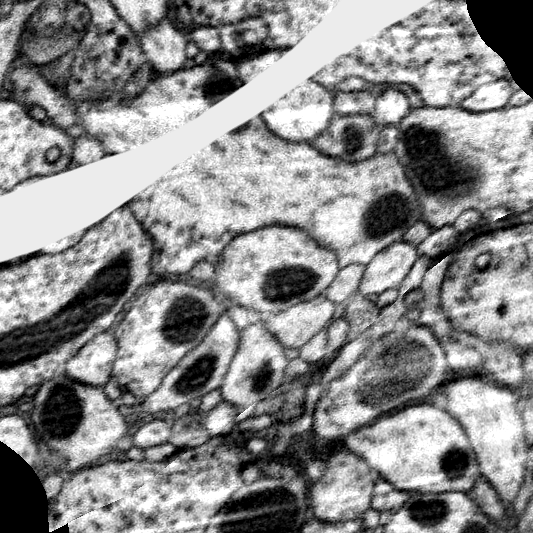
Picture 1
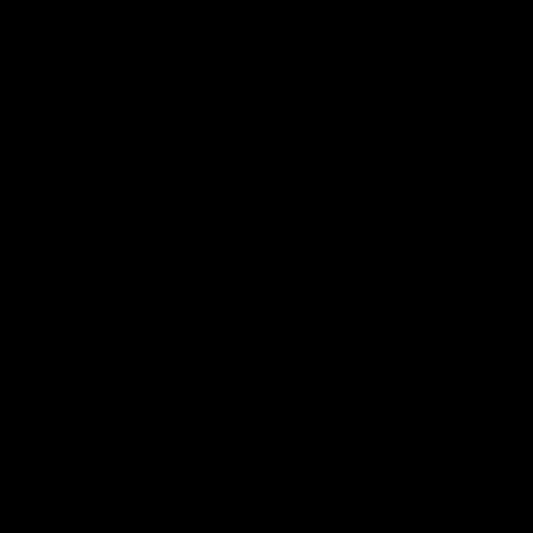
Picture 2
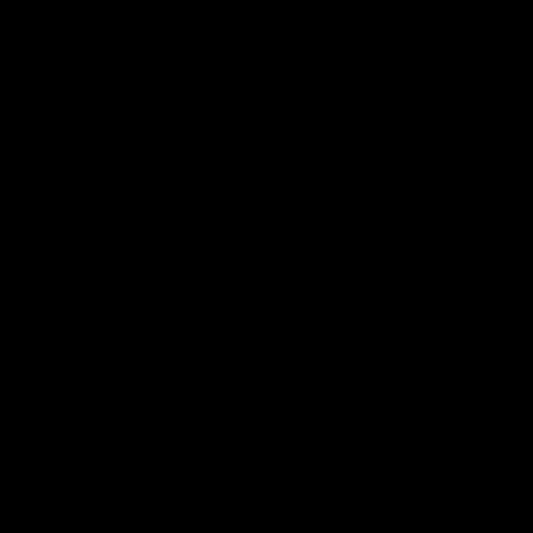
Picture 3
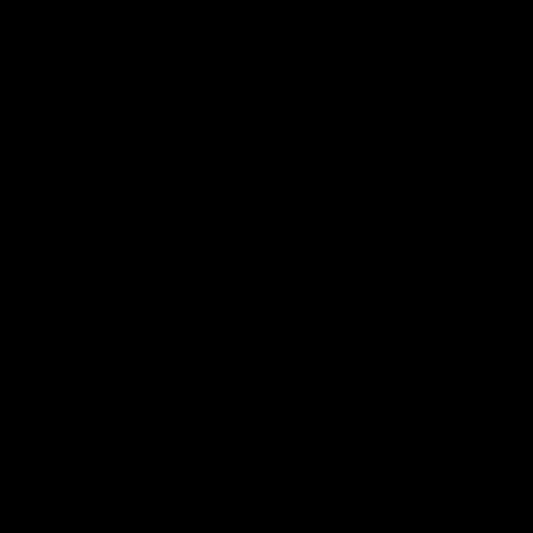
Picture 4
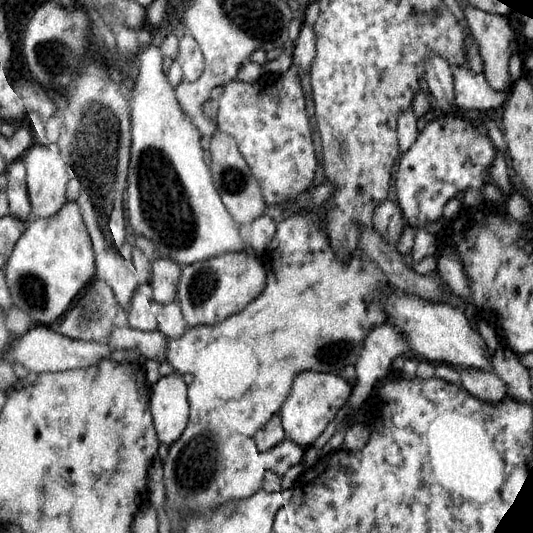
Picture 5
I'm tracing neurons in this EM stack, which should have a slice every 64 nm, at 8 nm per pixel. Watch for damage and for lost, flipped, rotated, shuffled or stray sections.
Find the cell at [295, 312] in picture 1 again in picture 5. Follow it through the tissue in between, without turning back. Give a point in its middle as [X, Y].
[164, 279]

